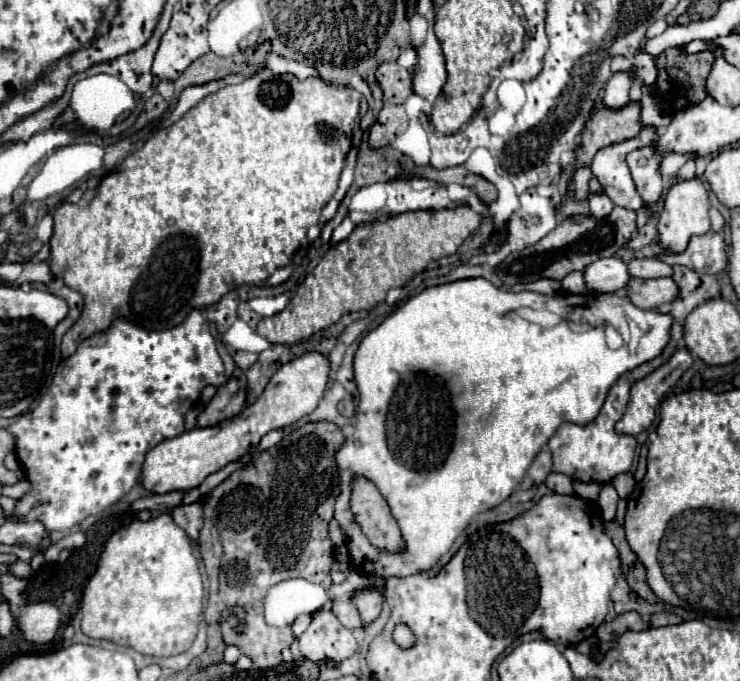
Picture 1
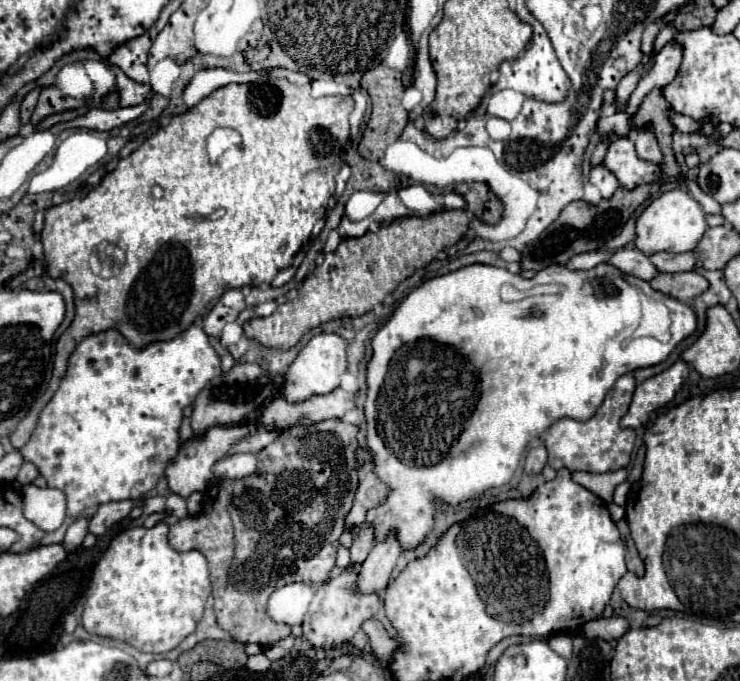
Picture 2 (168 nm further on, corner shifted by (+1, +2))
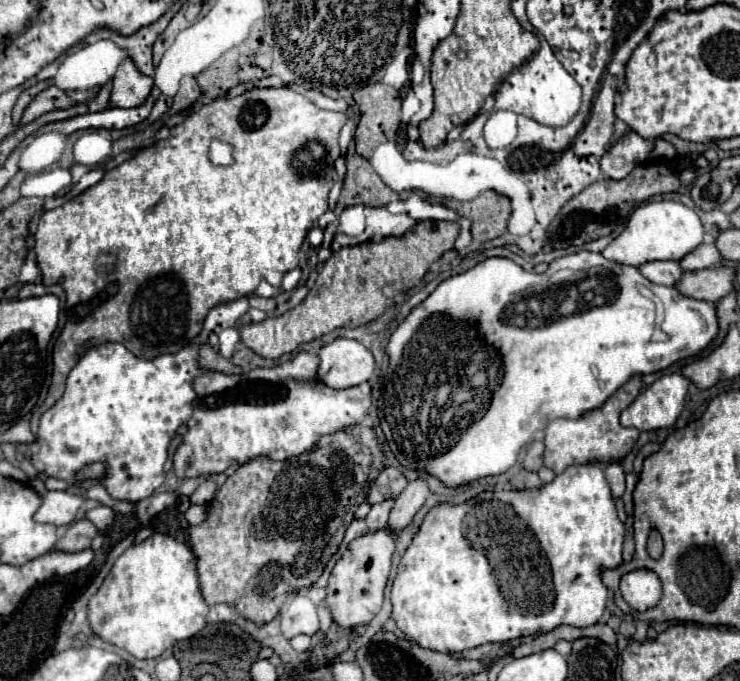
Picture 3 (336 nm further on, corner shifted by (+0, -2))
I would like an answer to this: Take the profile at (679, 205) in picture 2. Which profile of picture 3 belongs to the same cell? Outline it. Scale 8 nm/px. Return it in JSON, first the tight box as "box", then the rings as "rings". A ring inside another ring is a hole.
{"box":[602,201,704,267],"rings":[[[650,201],[640,205],[628,219],[626,229],[602,251],[602,255],[616,263],[628,263],[634,267],[640,267],[650,261],[658,259],[670,259],[680,261],[684,255],[694,251],[704,239],[704,229],[698,219],[698,215],[678,203],[678,201]]]}

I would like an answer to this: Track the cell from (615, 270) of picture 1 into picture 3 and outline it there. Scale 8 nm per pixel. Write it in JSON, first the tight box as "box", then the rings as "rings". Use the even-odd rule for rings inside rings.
{"box":[638,261,684,285],"rings":[[[652,261],[640,265],[638,269],[646,279],[658,285],[676,285],[684,275],[684,269],[680,267],[678,261]]]}

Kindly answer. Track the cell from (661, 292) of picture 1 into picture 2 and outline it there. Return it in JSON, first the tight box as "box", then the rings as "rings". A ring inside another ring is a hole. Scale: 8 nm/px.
{"box":[649,271,709,303],"rings":[[[695,271],[687,273],[659,273],[655,279],[649,281],[651,287],[663,295],[669,295],[673,299],[679,299],[683,303],[689,303],[693,297],[701,295],[709,283]]]}

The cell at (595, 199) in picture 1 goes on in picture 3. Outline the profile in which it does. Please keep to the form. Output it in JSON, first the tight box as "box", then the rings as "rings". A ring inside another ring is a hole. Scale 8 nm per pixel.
{"box":[600,131,654,179],"rings":[[[636,131],[624,135],[616,145],[608,149],[600,165],[608,179],[624,179],[636,165],[644,163],[654,149],[654,141],[640,137]]]}

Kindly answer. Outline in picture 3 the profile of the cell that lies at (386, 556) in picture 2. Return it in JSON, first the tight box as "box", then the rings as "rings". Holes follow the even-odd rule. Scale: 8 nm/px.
{"box":[388,479,430,533],"rings":[[[424,479],[410,481],[408,487],[398,495],[398,499],[394,503],[392,515],[388,519],[388,527],[394,529],[396,533],[400,533],[412,521],[416,511],[424,505],[428,493],[430,493],[430,489],[428,489],[428,483]]]}

